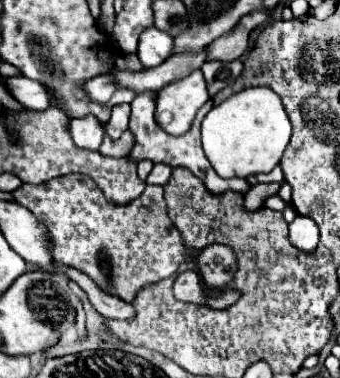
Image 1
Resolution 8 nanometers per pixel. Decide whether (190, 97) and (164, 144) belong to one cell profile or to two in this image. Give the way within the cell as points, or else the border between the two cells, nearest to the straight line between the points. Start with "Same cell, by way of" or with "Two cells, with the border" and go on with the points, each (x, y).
Two cells, with the border (156, 94), (156, 121), (166, 133), (175, 136), (183, 135), (186, 131), (190, 130), (196, 113), (202, 108), (202, 105), (208, 102), (209, 98)

